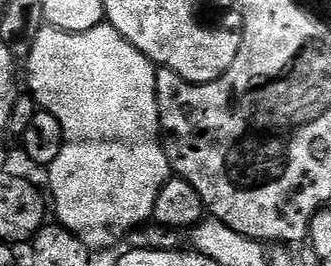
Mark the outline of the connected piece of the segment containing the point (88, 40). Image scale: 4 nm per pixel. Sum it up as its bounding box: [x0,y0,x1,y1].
[24,21,172,249]

